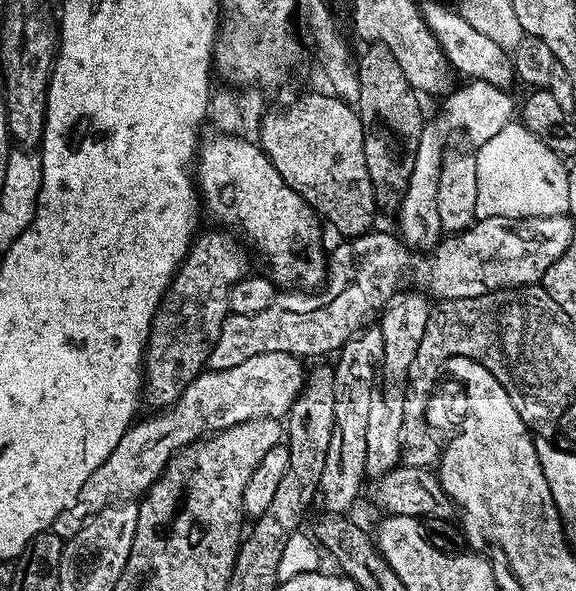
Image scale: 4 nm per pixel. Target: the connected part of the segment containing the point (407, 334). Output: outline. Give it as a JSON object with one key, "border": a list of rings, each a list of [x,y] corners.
{"border":[[[406,289],[400,290],[391,296],[377,323],[383,338],[381,379],[382,382],[383,379],[387,382],[387,391],[380,390],[369,405],[369,430],[365,432],[365,453],[367,454],[367,473],[371,477],[384,475],[387,471],[400,466],[399,454],[403,455],[405,451],[405,443],[401,439],[401,421],[405,410],[405,404],[403,404],[405,384],[413,357],[417,357],[417,345],[421,345],[421,337],[425,337],[425,325],[429,321],[432,308],[432,304],[427,303],[428,296],[423,295],[418,295],[415,291],[406,291]]]}

